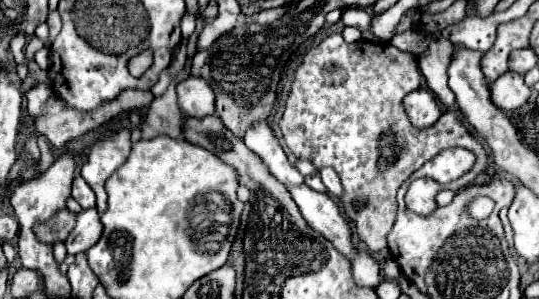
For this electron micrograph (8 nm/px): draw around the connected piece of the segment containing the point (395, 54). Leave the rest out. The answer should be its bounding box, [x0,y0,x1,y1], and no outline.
[279,33,489,253]

